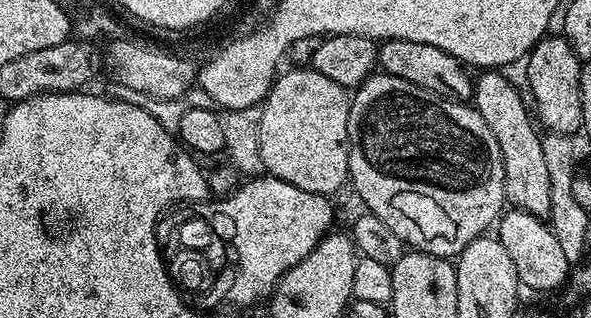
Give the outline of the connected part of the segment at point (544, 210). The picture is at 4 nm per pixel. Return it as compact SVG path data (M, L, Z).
M487 70L480 76L483 77L480 80L476 79L473 84L473 107L479 111L481 118L485 118L489 130L493 130L493 138L497 138L497 146L501 146L503 169L505 170L506 203L512 209L528 212L539 220L546 221L551 214L549 173L548 167L545 166L542 149L543 136L529 111L528 101L525 99L524 93L515 88L512 83L507 82L499 70Z

